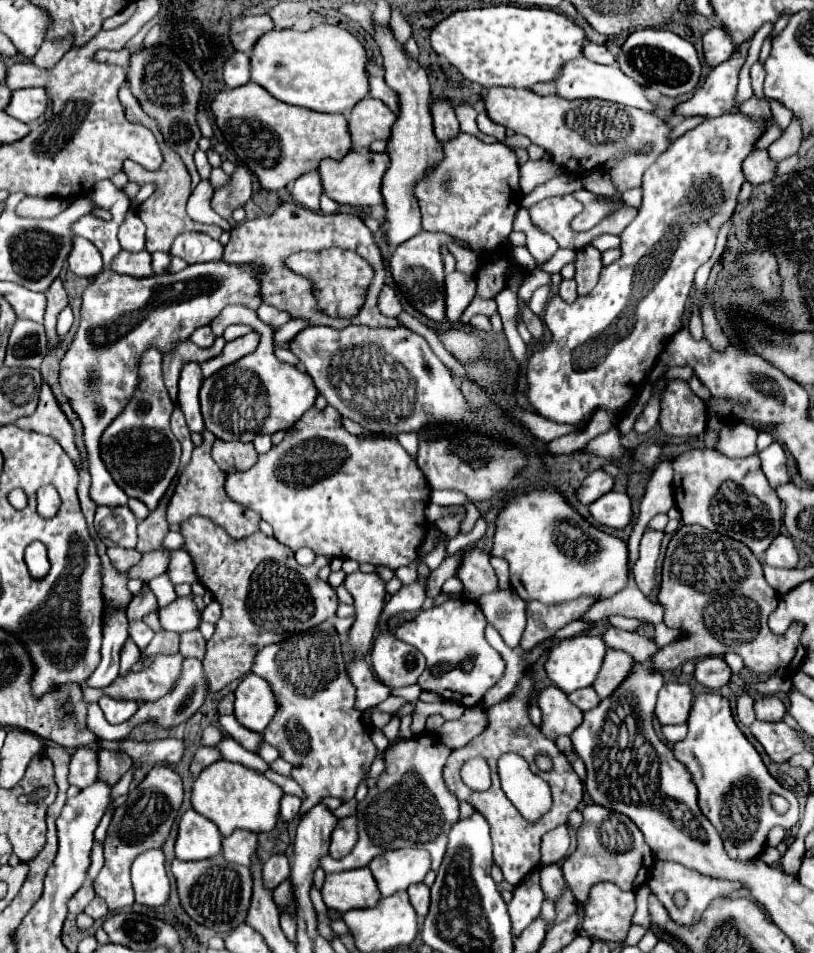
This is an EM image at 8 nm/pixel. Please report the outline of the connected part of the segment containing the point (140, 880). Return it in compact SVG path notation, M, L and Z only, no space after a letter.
M161 850L139 854L131 866L131 882L135 902L145 906L163 906L169 898L169 878L165 872L165 856Z

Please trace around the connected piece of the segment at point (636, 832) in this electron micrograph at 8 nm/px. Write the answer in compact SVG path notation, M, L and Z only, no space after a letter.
M587 804L583 808L583 818L585 822L577 834L577 850L565 858L561 868L575 898L583 902L589 888L603 880L617 884L621 890L641 888L655 864L651 848L643 842L641 830L627 816L599 804Z

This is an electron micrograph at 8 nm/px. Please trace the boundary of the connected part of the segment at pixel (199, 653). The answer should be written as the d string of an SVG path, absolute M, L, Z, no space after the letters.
M199 630L195 632L183 632L181 638L179 638L179 652L185 656L185 658L199 658L203 660L203 654L205 654L205 640L201 636Z

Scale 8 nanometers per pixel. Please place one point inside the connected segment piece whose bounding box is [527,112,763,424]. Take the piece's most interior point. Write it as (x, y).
(603, 346)

